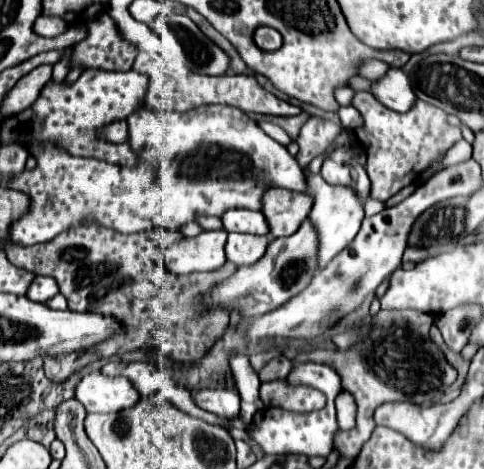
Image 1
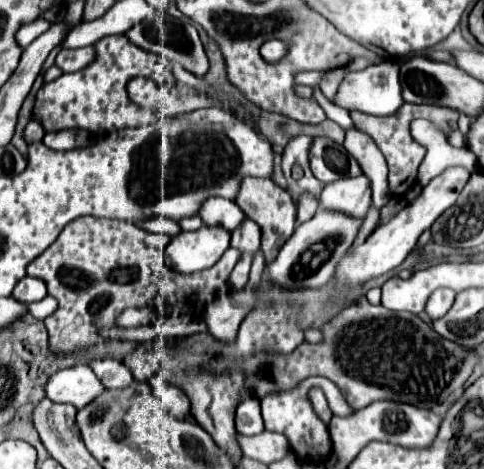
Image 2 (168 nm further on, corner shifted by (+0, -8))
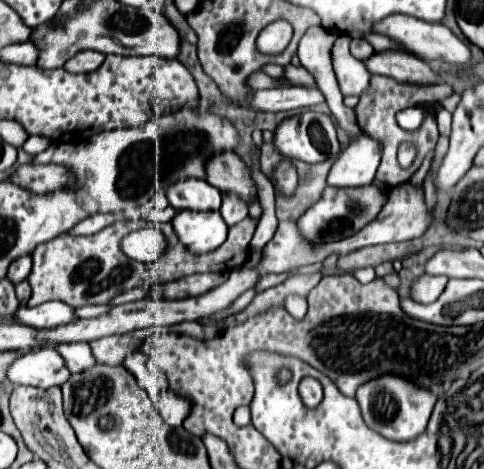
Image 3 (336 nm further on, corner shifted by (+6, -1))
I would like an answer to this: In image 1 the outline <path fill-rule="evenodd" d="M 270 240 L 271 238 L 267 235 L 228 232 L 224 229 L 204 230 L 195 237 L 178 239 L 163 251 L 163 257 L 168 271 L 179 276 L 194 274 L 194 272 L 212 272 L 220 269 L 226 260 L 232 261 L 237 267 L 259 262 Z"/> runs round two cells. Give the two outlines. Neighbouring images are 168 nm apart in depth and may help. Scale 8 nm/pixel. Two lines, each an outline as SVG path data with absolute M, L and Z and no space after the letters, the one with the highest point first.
M202 231L195 237L183 237L165 251L163 257L168 271L179 276L194 272L212 272L226 262L225 244L228 231Z
M228 232L226 260L232 261L237 267L253 265L263 257L270 240L267 235Z

